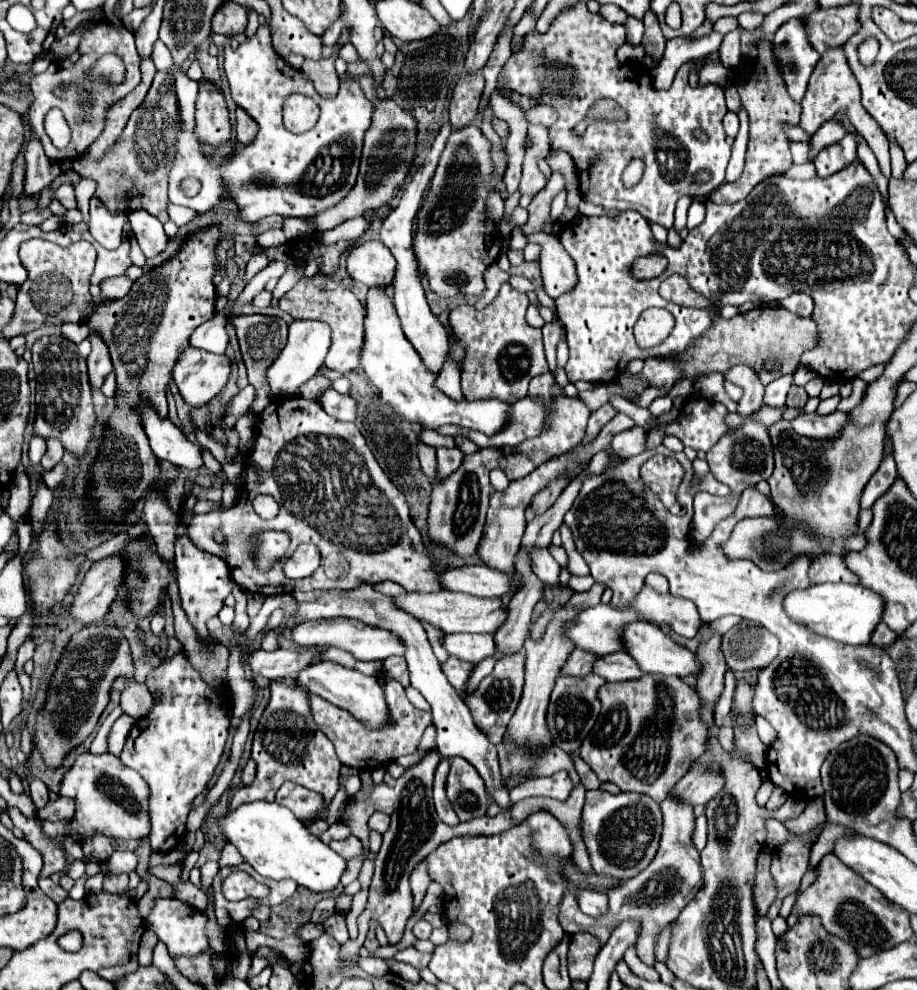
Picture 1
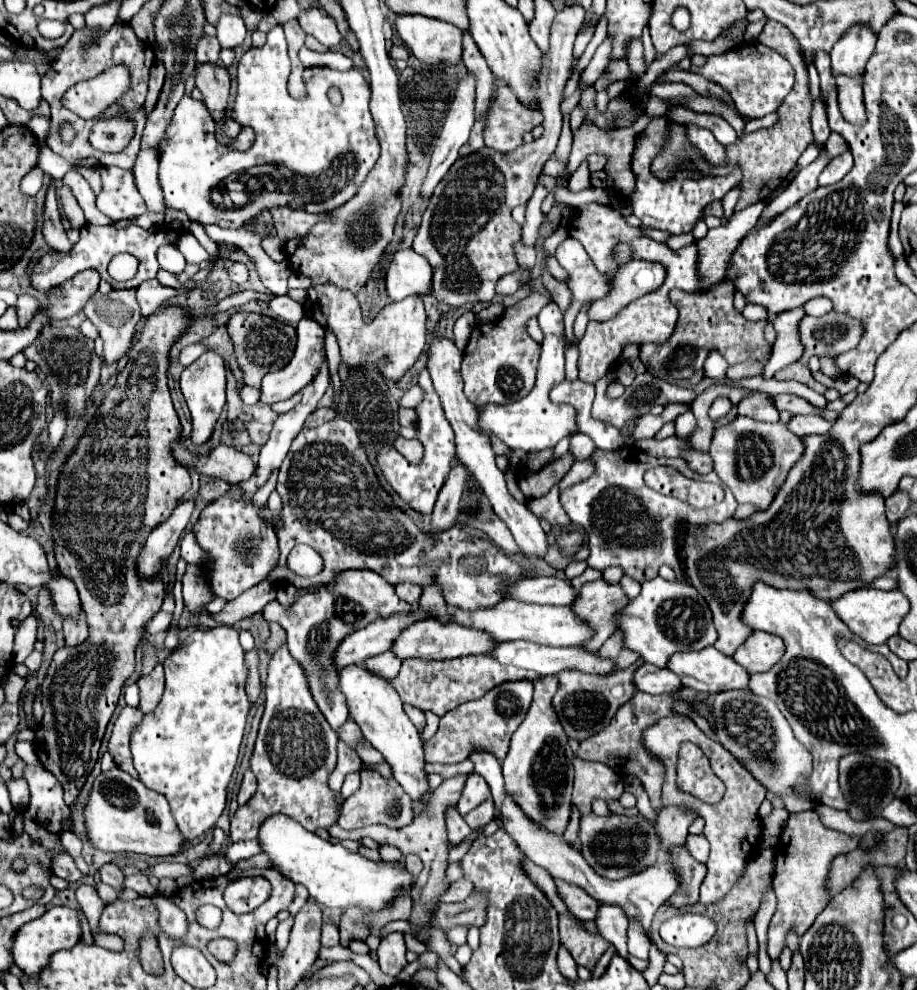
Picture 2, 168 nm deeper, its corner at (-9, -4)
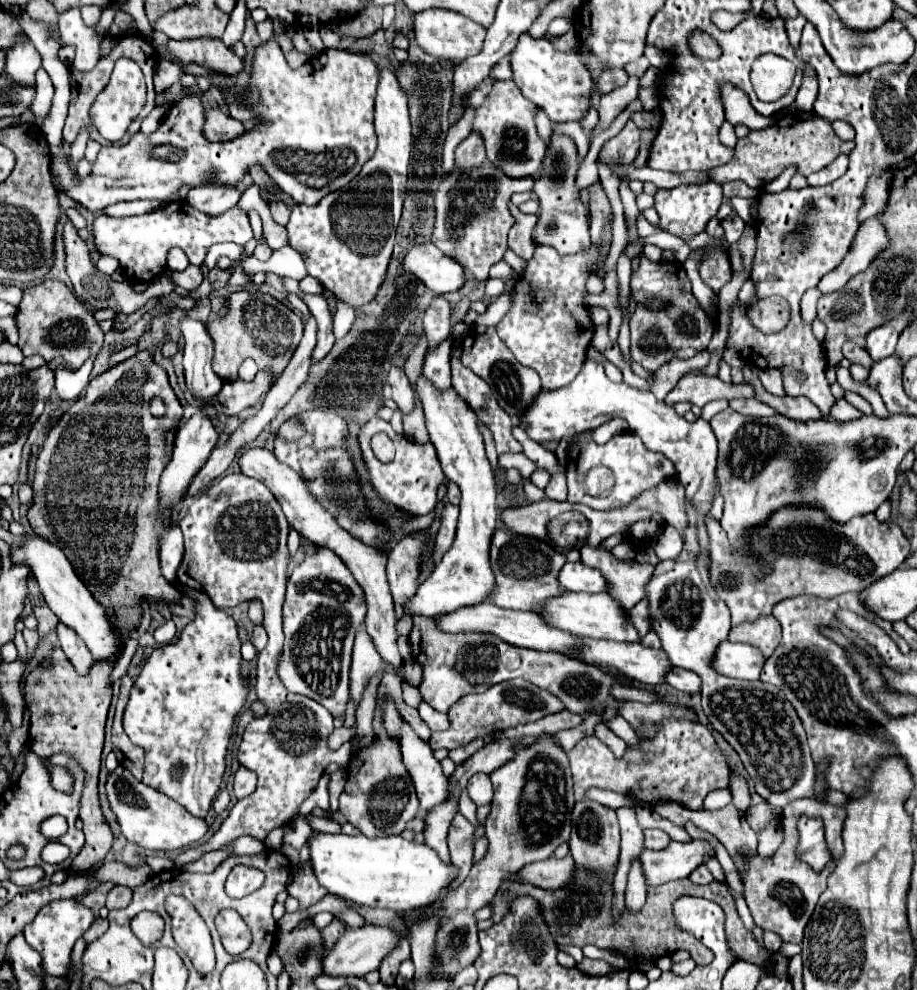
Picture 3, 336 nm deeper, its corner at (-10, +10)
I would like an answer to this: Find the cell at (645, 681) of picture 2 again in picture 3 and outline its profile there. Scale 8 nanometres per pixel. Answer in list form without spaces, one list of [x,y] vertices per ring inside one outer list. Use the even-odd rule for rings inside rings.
[[[672,666],[672,668],[666,672],[664,680],[666,680],[666,684],[670,684],[670,686],[676,688],[676,690],[682,690],[682,692],[688,692],[688,694],[700,692],[700,678],[698,678],[698,674],[690,672],[690,670]]]

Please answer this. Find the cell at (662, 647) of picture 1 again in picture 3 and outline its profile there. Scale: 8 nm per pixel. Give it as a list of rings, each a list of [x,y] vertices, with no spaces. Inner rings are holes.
[[[730,640],[720,642],[714,652],[712,666],[724,676],[740,680],[758,680],[766,658],[750,644],[732,644]]]

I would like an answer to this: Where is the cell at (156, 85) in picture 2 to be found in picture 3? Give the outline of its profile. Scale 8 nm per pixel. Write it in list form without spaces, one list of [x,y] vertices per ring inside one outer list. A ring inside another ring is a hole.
[[[158,60],[156,70],[154,70],[154,88],[156,88],[156,92],[160,94],[166,88],[170,88],[172,84],[176,84],[182,74],[184,74],[182,68],[172,64],[170,60]]]

